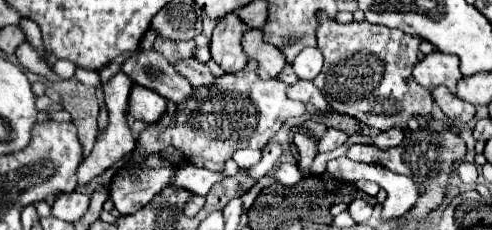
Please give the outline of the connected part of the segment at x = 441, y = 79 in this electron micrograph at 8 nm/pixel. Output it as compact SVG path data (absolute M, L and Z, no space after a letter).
M441 51L427 53L413 67L413 77L419 81L419 85L423 85L431 91L439 85L445 85L451 93L455 93L455 85L463 77L459 71L459 57L447 55Z

